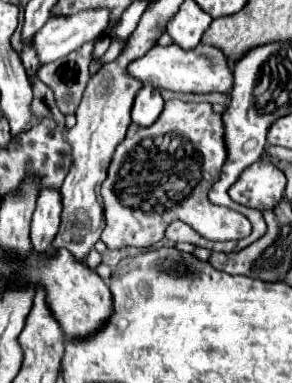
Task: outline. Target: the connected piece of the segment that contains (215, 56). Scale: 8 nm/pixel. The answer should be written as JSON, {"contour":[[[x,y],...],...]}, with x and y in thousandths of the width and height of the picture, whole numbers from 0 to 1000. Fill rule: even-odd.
{"contour":[[[610,115],[589,120],[527,120],[507,131],[486,151],[459,157],[438,172],[438,188],[486,209],[493,219],[589,235],[589,240],[658,240],[658,245],[719,245],[719,240],[753,240],[753,245],[788,245],[801,225],[801,198],[781,151],[747,131],[740,120],[705,120],[678,115],[658,131],[630,131]]]}

